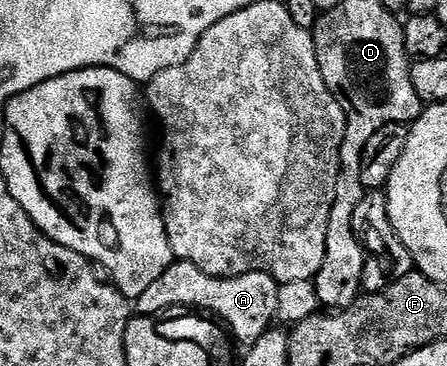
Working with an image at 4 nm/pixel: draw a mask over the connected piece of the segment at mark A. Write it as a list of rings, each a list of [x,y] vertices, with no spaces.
[[[180,260],[168,265],[148,286],[148,290],[138,296],[136,308],[144,316],[163,312],[165,308],[201,310],[221,321],[237,343],[239,340],[243,346],[249,346],[271,331],[276,320],[279,287],[278,281],[266,272],[249,272],[243,276],[213,276],[204,274],[200,266]]]

